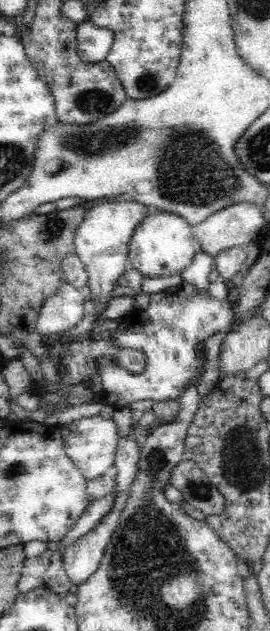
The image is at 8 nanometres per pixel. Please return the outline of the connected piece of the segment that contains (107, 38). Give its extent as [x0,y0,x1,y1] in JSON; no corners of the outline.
[76,21,115,61]

